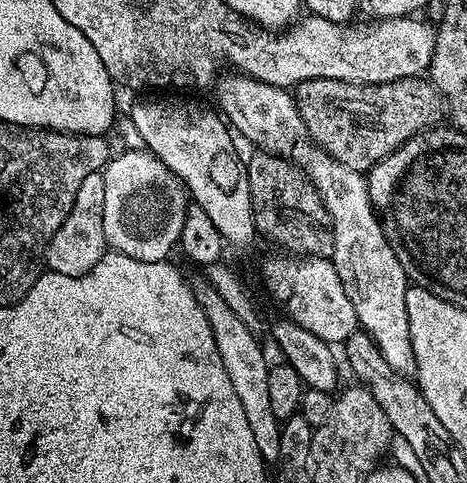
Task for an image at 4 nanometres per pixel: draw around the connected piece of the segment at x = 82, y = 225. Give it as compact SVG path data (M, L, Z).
M103 171L86 174L66 222L58 226L58 230L52 235L52 240L48 244L46 264L51 271L81 276L90 271L104 257L106 241L102 226L102 206L106 206L106 182Z

